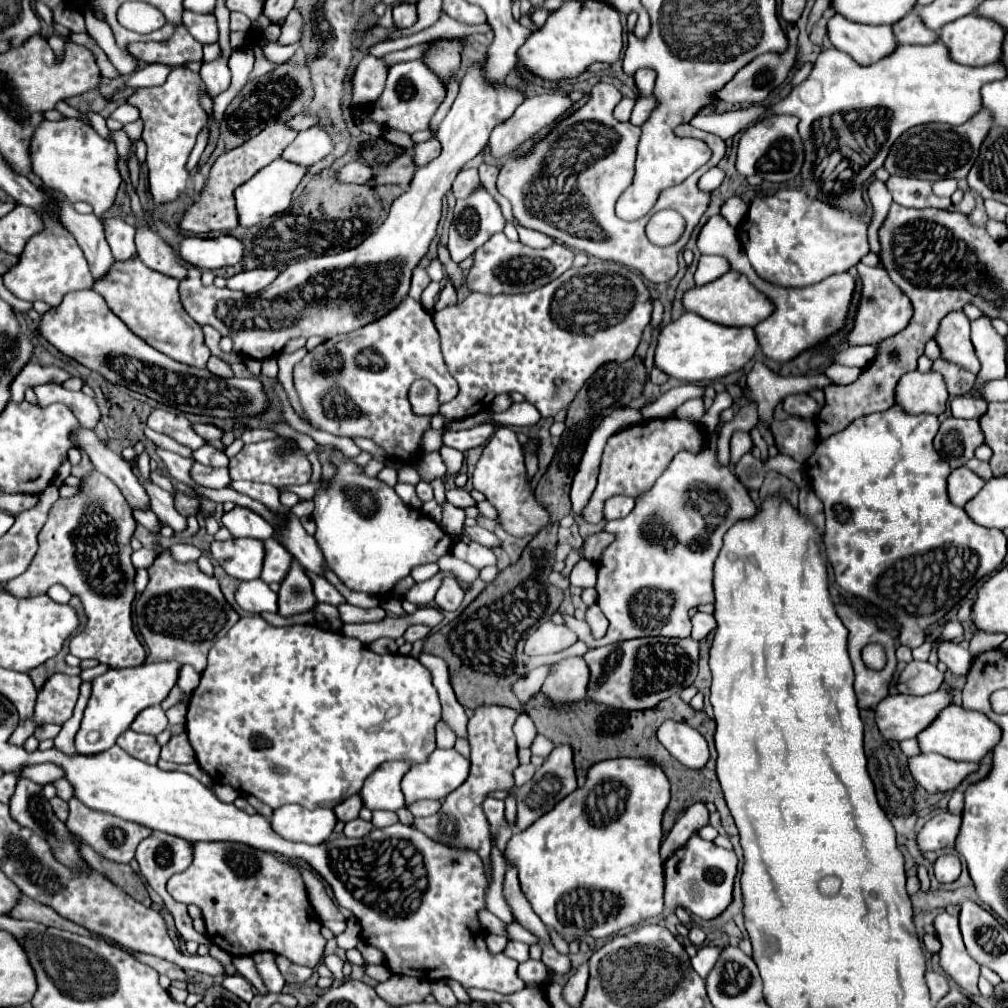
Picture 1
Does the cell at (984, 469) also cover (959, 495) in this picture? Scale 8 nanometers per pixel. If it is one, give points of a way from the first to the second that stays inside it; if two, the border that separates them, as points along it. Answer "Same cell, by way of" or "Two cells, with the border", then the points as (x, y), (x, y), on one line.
Two cells, with the border (966, 466), (969, 469), (971, 469), (973, 473), (976, 473), (977, 475), (979, 475), (979, 477), (982, 477), (986, 480)

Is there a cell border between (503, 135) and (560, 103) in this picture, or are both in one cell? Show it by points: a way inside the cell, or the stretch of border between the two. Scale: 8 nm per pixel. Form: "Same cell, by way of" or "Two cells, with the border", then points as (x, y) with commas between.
Same cell, by way of (530, 119)

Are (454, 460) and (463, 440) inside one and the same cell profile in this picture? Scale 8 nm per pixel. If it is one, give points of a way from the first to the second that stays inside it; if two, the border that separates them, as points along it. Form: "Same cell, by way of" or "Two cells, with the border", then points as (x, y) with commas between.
Two cells, with the border (443, 446), (450, 447), (456, 449), (457, 451), (463, 452)

